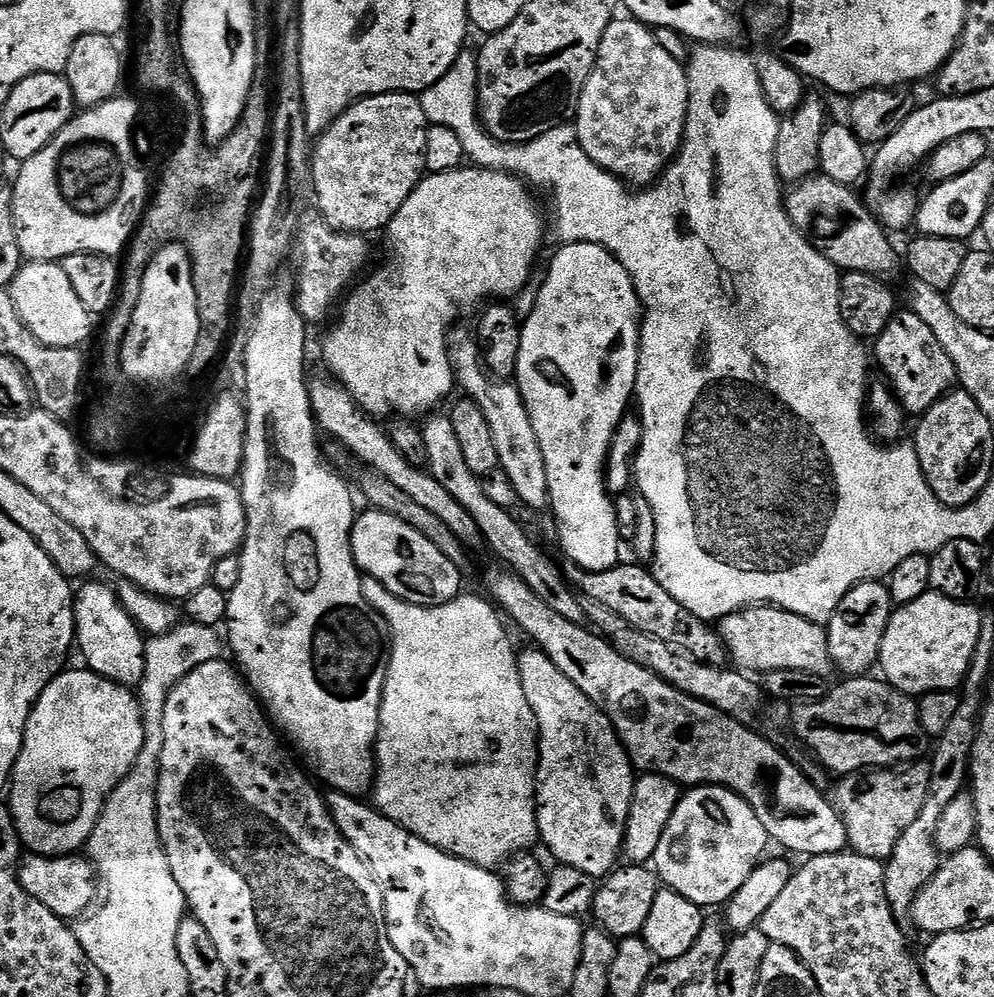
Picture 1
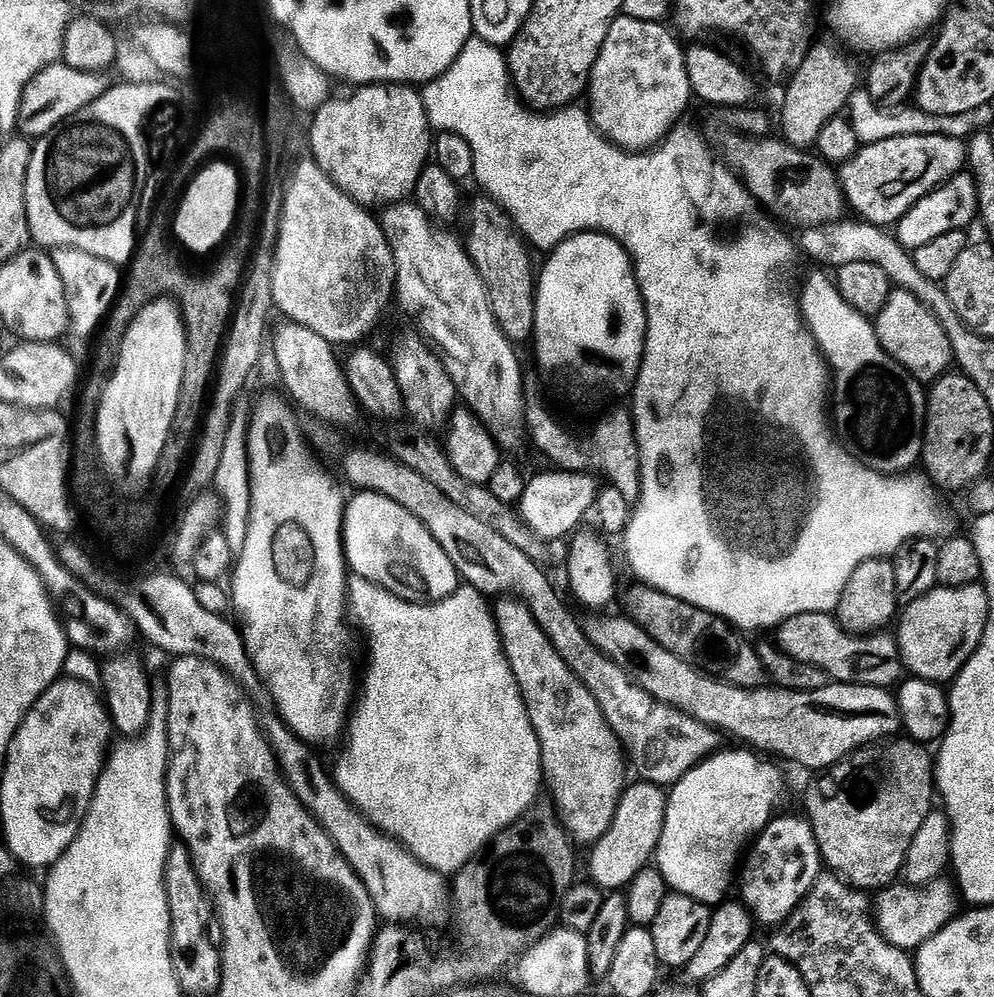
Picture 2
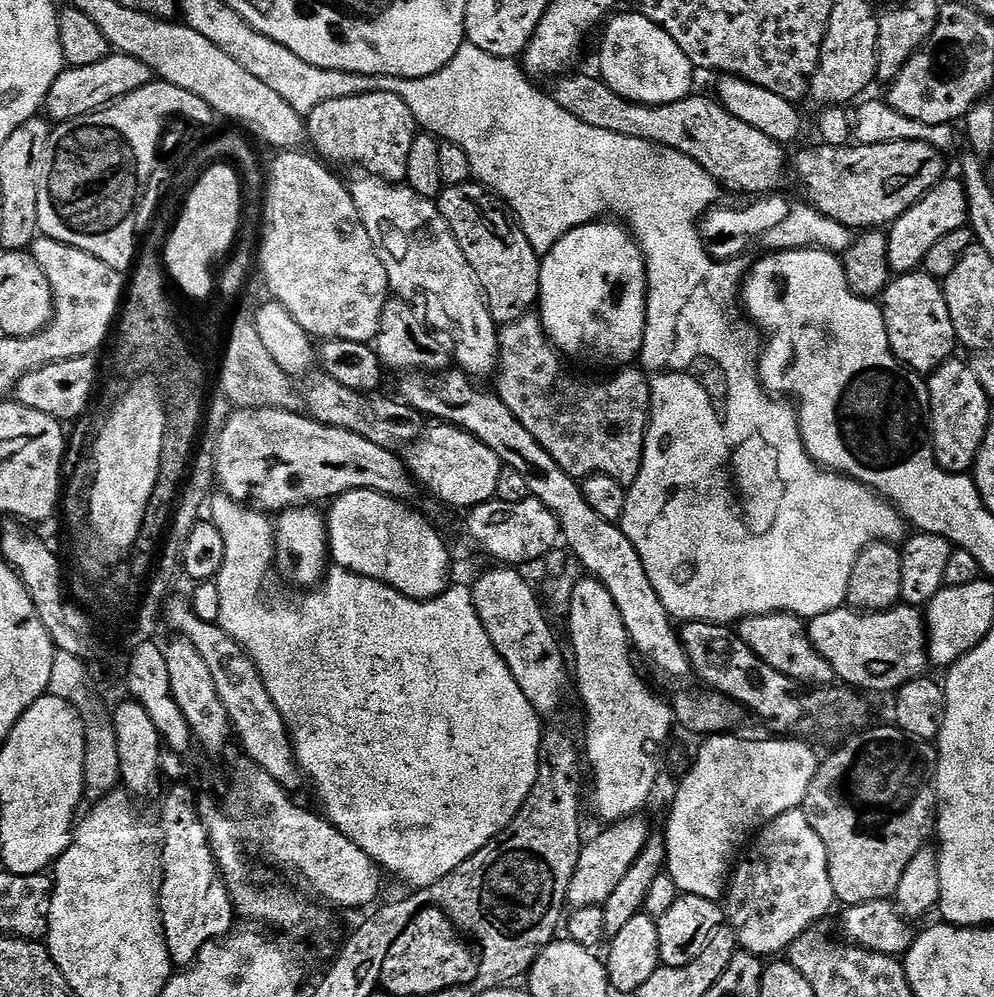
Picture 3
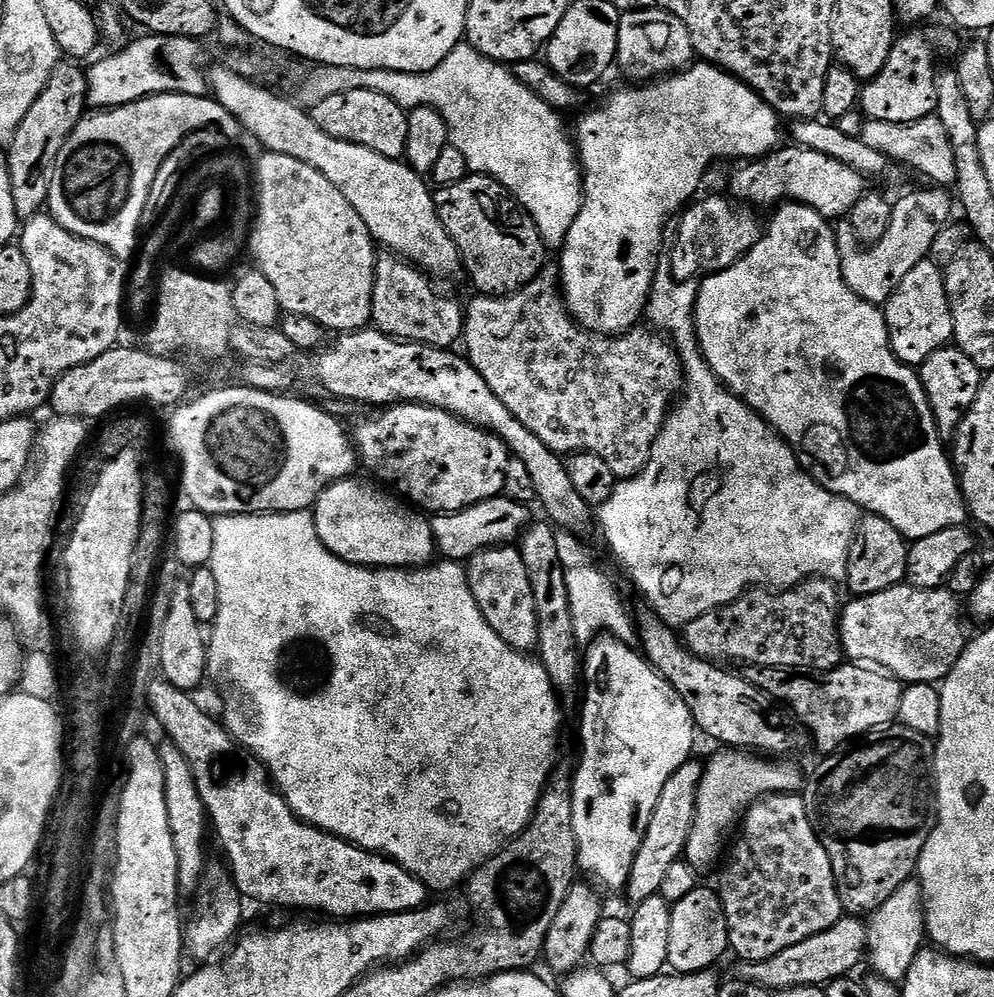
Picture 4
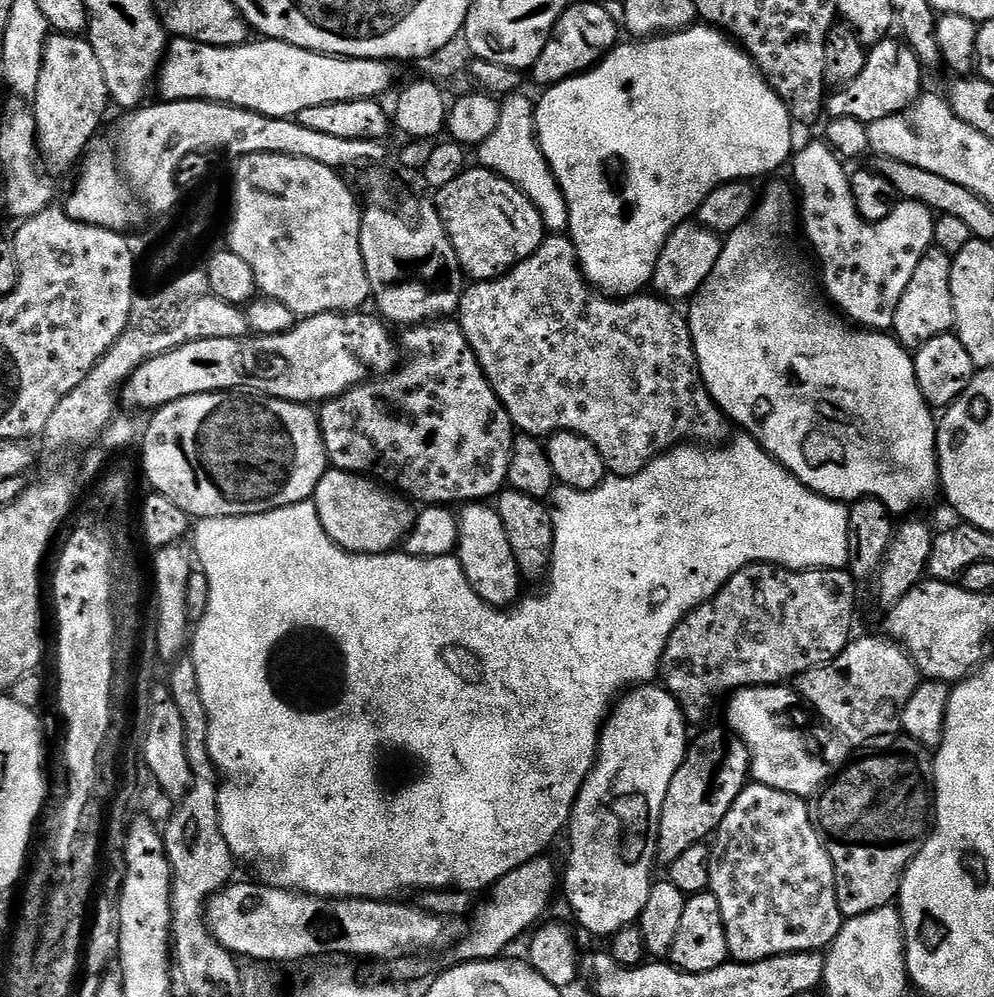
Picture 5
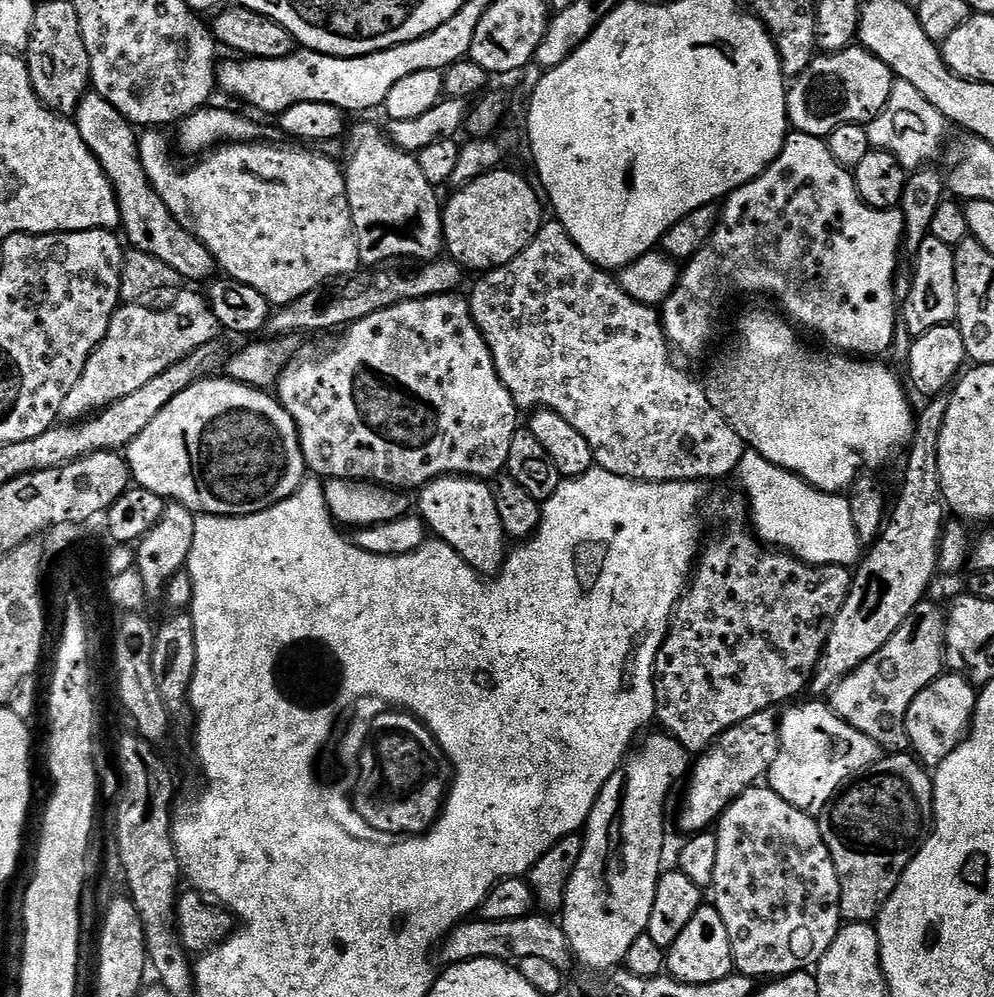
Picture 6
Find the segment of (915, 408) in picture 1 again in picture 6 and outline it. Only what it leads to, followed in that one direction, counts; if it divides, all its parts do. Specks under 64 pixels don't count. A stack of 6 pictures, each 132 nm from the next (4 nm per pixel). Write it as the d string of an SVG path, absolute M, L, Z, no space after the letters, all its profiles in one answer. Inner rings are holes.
M932 235L924 239L922 246L914 253L916 269L912 272L912 285L908 288L908 301L902 304L902 324L913 338L955 321L958 294L956 293L956 253L953 245L938 242Z

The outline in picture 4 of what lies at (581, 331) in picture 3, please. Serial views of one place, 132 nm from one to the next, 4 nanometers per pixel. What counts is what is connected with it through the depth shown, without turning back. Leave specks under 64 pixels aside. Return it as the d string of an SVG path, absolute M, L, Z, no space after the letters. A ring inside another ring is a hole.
M703 62L693 63L678 72L663 78L657 78L651 82L641 83L639 86L628 86L632 88L620 88L601 108L592 108L576 124L574 128L574 143L578 153L578 159L582 169L584 182L584 204L580 208L578 218L574 218L574 226L570 226L568 237L564 239L563 248L559 249L560 268L558 267L558 279L562 289L564 307L572 315L580 327L587 332L596 332L600 336L623 336L631 332L633 328L641 323L648 307L648 297L652 294L652 281L654 269L657 267L656 255L660 252L660 243L664 240L664 227L672 215L675 217L685 206L691 205L697 199L696 191L704 180L712 160L736 160L735 162L747 162L753 158L767 156L781 147L780 124L781 117L768 105L758 93L750 86L743 84L737 76L731 76L729 72L723 72L712 64Z

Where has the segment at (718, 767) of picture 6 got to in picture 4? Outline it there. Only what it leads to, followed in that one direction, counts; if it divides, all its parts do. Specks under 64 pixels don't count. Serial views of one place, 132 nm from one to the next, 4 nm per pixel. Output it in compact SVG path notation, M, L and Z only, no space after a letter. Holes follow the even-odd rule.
M699 759L688 760L674 774L670 774L670 782L662 786L662 794L658 794L658 806L654 806L654 815L650 817L650 826L646 826L646 838L642 838L642 846L638 846L638 854L634 854L634 864L630 866L630 876L626 897L629 905L635 906L646 902L646 898L660 895L662 881L670 866L685 855L687 838L695 820L696 792L702 782L705 765Z

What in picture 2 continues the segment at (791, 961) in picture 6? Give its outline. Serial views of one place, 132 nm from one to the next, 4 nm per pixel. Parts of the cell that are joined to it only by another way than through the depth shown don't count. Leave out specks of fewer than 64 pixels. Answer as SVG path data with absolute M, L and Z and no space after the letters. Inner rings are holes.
M777 815L747 849L742 860L743 866L744 873L740 872L738 876L739 899L751 912L753 921L757 925L782 924L808 896L808 891L822 875L822 861L812 825L801 817L799 820L796 816Z

